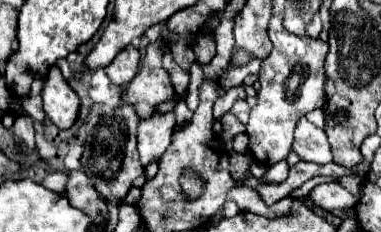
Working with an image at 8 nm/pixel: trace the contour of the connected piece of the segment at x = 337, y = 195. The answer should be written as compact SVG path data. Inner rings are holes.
M323 182L311 190L311 200L325 210L349 210L357 204L357 198L339 182Z

